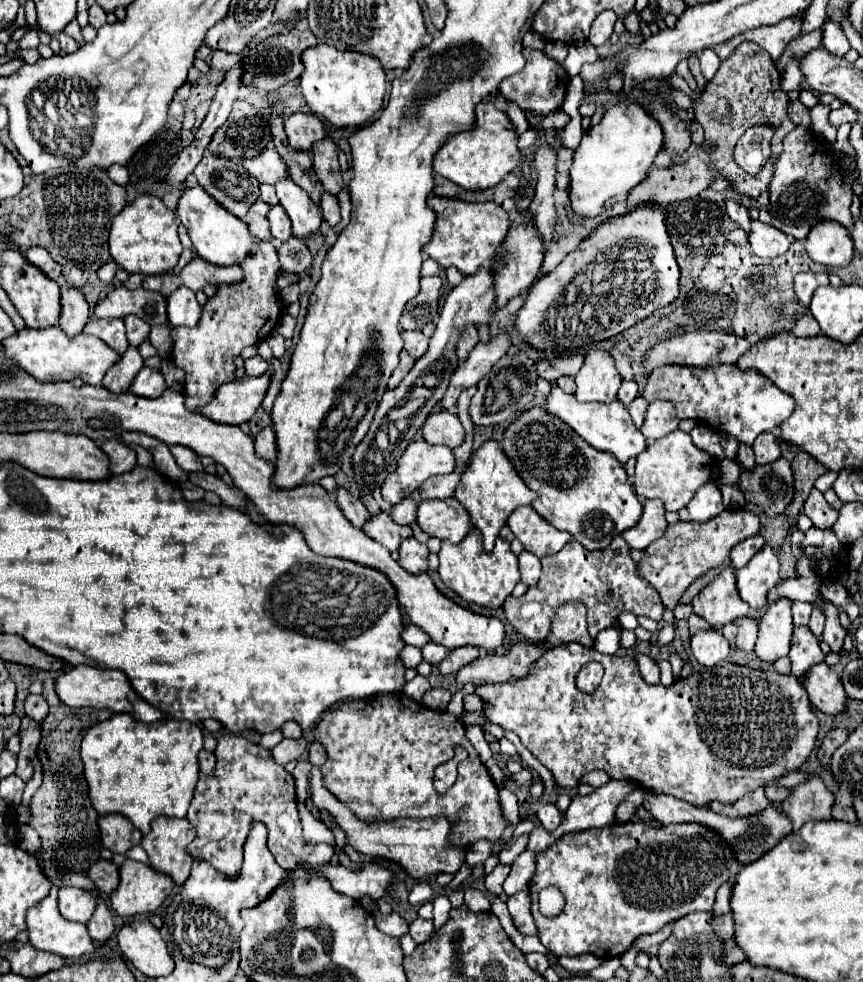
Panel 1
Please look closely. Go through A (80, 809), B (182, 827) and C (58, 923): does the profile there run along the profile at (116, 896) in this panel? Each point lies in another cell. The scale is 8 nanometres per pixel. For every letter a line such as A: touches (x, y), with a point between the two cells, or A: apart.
A: apart
B: touches (163, 874)
C: apart

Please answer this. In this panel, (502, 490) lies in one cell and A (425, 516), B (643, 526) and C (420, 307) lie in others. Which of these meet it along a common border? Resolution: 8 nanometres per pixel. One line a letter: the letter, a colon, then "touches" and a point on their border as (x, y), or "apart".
A: touches (464, 508)
B: apart
C: apart

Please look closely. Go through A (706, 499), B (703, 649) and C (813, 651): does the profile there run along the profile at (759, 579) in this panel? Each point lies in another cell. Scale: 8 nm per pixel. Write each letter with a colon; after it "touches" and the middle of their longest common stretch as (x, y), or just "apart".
A: apart
B: apart
C: apart

